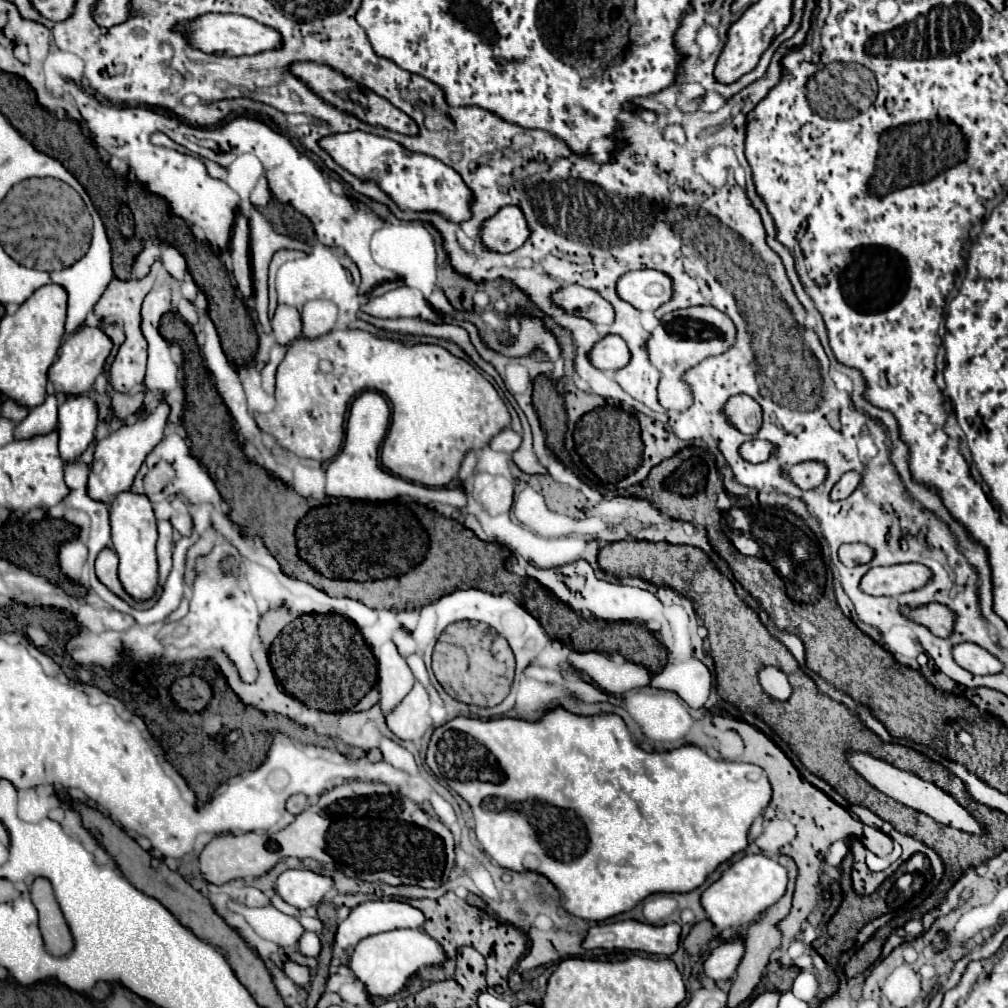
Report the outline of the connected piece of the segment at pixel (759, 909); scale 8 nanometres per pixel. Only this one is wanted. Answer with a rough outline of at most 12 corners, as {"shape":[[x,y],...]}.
{"shape":[[746,854],[702,894],[726,930],[750,924],[786,890],[782,864]]}

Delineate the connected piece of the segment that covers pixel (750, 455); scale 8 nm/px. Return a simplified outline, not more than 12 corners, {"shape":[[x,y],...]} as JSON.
{"shape":[[754,438],[742,444],[742,458],[754,464],[770,460],[776,446]]}

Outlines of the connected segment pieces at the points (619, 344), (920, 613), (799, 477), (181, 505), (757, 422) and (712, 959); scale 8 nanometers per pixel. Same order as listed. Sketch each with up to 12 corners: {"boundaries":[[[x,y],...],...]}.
{"boundaries":[[[606,336],[592,348],[596,368],[614,372],[630,362],[620,336]],[[944,604],[902,608],[904,616],[948,638],[956,614]],[[816,460],[788,472],[802,490],[822,486],[828,468]],[[172,498],[174,530],[188,536],[192,528],[188,504],[182,498]],[[746,394],[732,396],[728,420],[754,436],[762,426],[760,404]],[[726,940],[712,950],[704,972],[714,982],[732,978],[744,940]]]}

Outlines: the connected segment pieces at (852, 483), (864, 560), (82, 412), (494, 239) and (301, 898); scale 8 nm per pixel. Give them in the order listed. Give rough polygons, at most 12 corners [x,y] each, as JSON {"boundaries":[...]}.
{"boundaries":[[[846,472],[832,488],[832,500],[848,498],[860,486],[862,474]],[[842,544],[840,562],[868,564],[874,550],[866,544]],[[68,394],[58,408],[60,456],[78,458],[98,426],[98,404]],[[502,208],[482,226],[484,246],[512,252],[532,230],[522,208]],[[286,870],[276,892],[294,908],[318,906],[334,878]]]}

